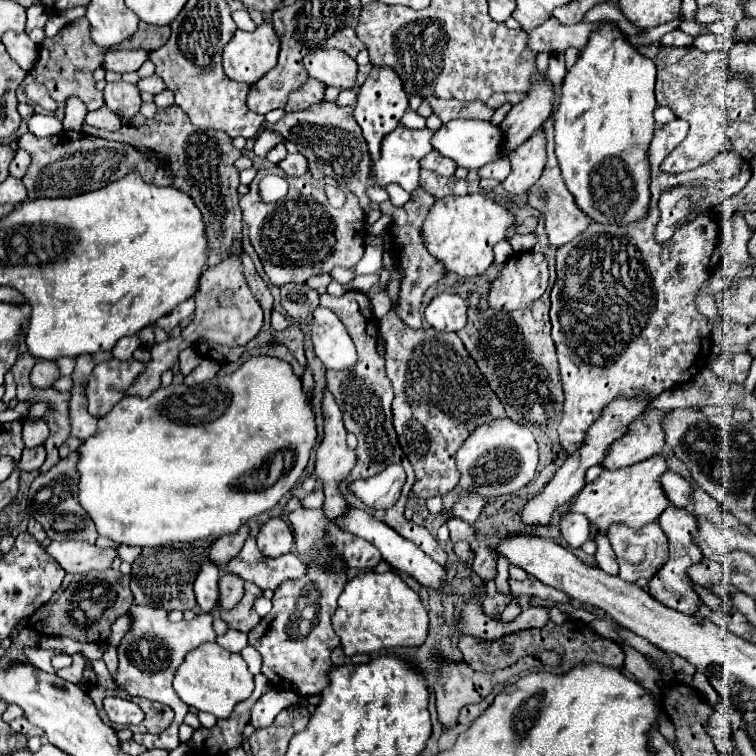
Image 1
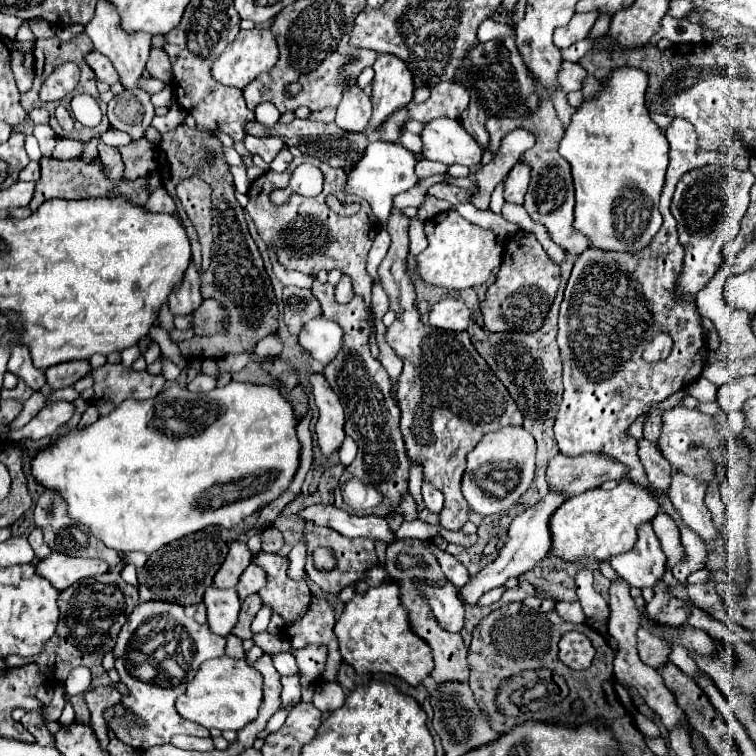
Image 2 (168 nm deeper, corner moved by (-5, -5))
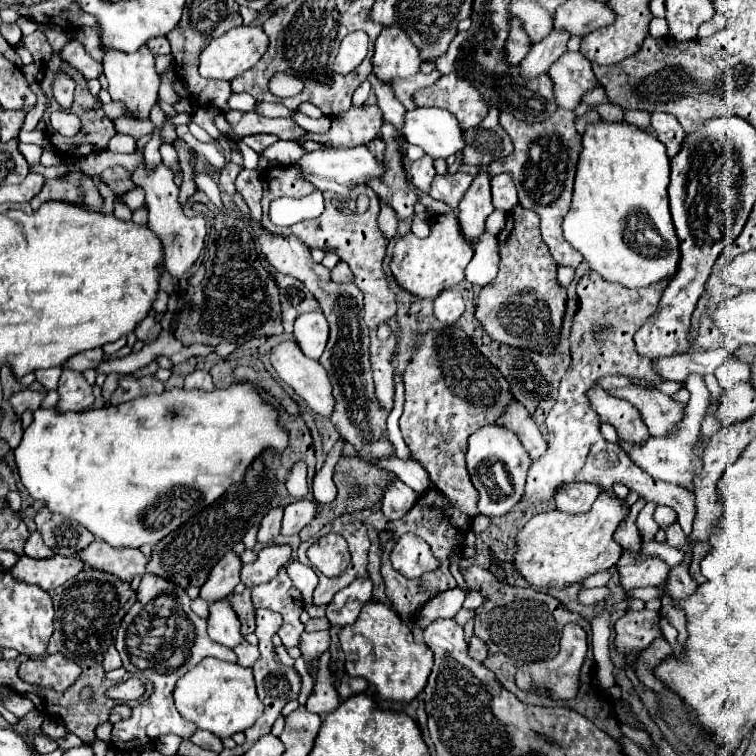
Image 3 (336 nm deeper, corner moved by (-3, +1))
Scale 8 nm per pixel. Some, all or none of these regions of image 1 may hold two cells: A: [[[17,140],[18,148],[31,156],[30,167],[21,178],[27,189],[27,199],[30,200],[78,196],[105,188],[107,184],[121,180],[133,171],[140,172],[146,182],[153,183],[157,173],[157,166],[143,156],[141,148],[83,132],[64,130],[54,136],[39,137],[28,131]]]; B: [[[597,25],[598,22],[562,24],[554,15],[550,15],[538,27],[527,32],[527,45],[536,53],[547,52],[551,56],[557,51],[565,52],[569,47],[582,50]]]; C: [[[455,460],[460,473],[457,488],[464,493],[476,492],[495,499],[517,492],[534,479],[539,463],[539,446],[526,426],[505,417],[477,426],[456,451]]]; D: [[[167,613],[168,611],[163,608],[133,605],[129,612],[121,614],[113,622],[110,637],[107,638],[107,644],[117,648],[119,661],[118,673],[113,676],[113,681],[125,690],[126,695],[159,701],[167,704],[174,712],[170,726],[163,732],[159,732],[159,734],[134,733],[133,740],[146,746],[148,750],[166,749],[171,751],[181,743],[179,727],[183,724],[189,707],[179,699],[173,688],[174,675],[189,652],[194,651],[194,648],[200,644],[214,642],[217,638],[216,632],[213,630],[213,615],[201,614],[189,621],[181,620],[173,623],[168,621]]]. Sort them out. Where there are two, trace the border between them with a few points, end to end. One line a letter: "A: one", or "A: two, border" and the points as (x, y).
A: one
B: one
C: one
D: two, border (129, 612), (130, 628), (122, 637), (117, 647)

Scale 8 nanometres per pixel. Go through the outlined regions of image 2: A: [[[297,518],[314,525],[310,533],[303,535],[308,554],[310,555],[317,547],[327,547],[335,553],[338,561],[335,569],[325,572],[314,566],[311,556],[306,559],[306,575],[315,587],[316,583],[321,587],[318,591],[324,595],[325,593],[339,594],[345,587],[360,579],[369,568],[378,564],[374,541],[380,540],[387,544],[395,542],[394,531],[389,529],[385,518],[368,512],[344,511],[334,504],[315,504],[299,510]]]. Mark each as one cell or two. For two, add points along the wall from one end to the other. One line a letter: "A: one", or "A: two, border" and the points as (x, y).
A: two, border (314, 526), (328, 526), (350, 537), (368, 536), (373, 541)

